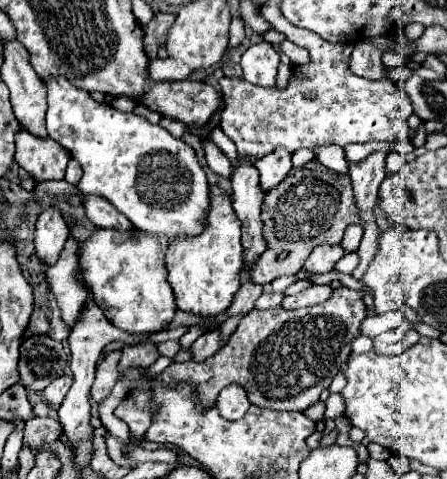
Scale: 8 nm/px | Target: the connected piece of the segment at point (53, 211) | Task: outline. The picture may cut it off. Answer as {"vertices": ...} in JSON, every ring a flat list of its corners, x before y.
{"vertices":[[47,206,39,218,37,218,37,230,35,230,35,250,41,262,51,264,63,250,63,244,67,240,69,226,65,224,61,212,57,206]]}

